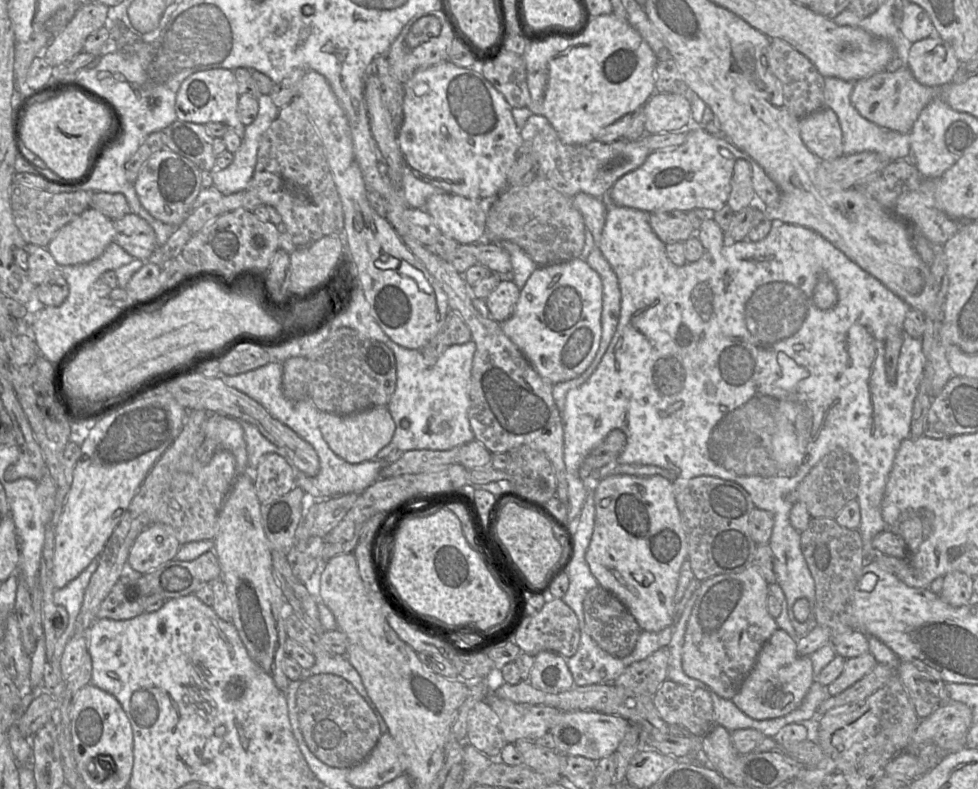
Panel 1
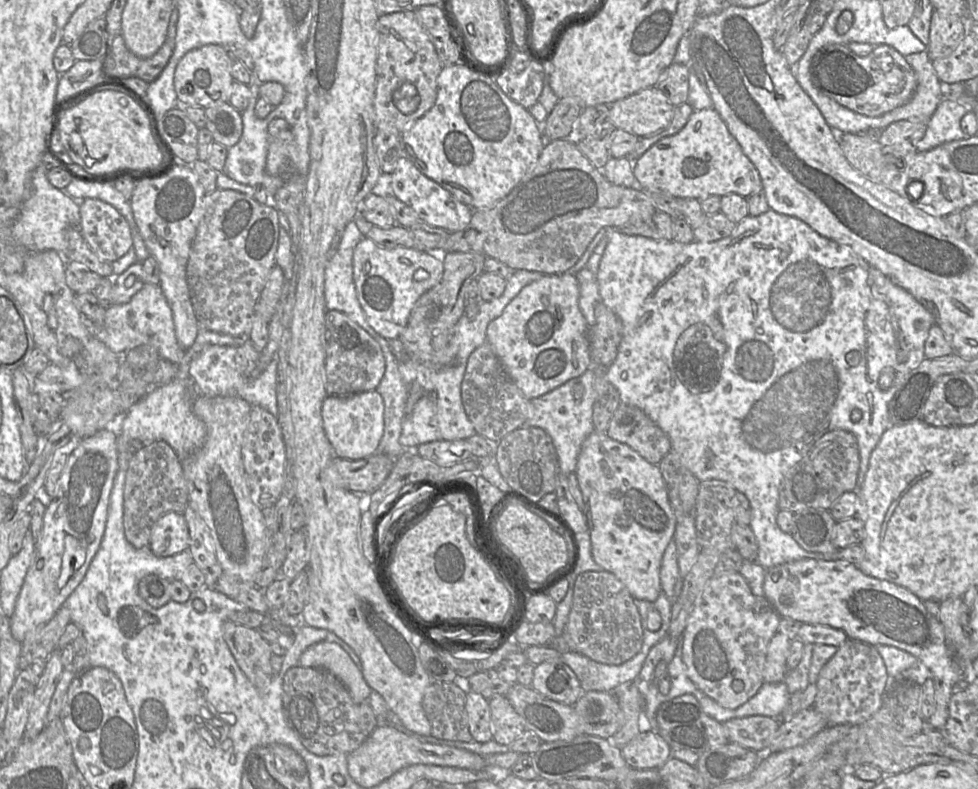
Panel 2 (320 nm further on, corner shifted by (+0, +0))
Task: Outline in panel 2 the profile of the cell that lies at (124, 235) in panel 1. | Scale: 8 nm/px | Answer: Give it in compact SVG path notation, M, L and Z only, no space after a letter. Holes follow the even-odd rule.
M99 199L80 201L79 231L97 257L108 263L121 258L133 246L126 219Z

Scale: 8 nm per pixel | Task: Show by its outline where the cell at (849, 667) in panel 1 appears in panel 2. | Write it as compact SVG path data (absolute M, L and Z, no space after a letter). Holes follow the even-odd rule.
M848 638L820 670L813 709L824 716L828 726L861 724L879 709L890 681L875 646Z

